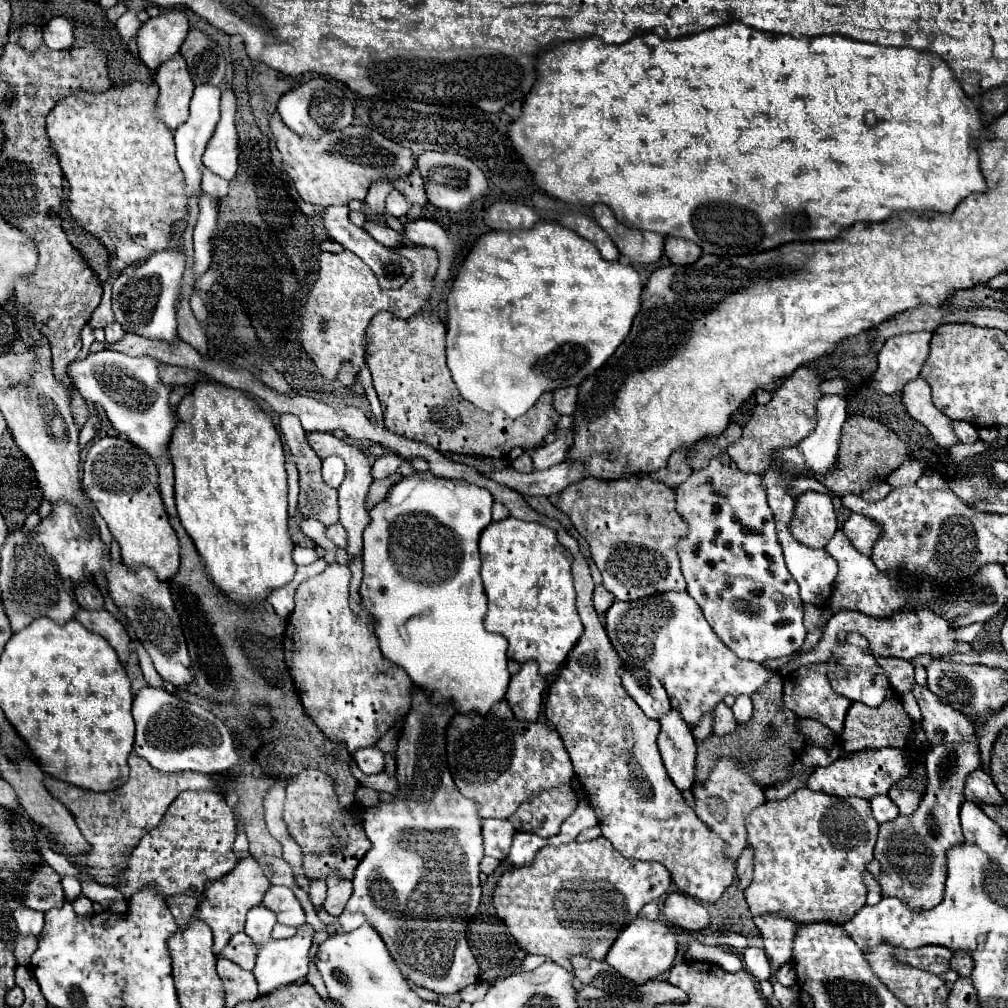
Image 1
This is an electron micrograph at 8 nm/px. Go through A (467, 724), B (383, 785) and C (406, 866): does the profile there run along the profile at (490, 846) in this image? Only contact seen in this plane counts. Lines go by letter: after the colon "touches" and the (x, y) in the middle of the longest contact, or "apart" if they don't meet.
A: touches (496, 818)
B: apart
C: touches (482, 837)

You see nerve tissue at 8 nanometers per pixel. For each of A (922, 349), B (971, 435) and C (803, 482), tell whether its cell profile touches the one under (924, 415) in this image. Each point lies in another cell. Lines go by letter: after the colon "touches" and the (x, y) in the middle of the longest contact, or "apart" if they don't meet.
A: touches (907, 382)
B: touches (954, 432)
C: apart

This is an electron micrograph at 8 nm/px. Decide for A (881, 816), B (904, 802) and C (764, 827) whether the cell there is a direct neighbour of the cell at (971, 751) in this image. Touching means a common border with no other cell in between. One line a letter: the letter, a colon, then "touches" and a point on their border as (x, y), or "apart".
A: touches (888, 821)
B: touches (917, 808)
C: touches (875, 842)

